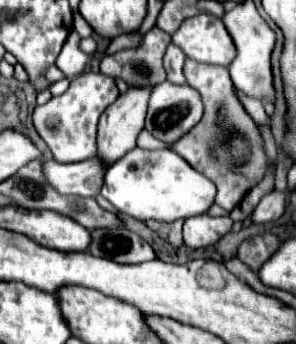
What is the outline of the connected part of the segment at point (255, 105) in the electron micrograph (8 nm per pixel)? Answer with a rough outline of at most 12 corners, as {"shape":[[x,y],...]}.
{"shape":[[238,93],[244,109],[260,127],[272,127],[264,105]]}

